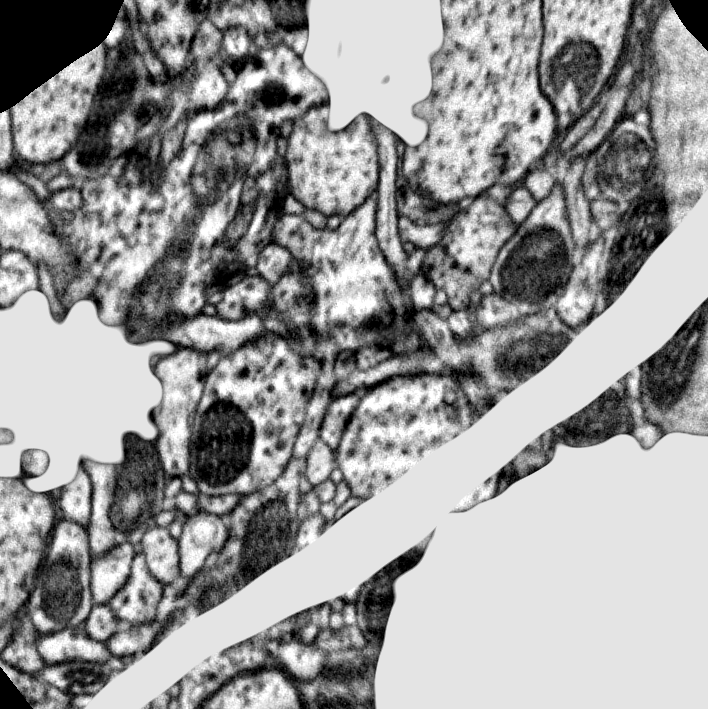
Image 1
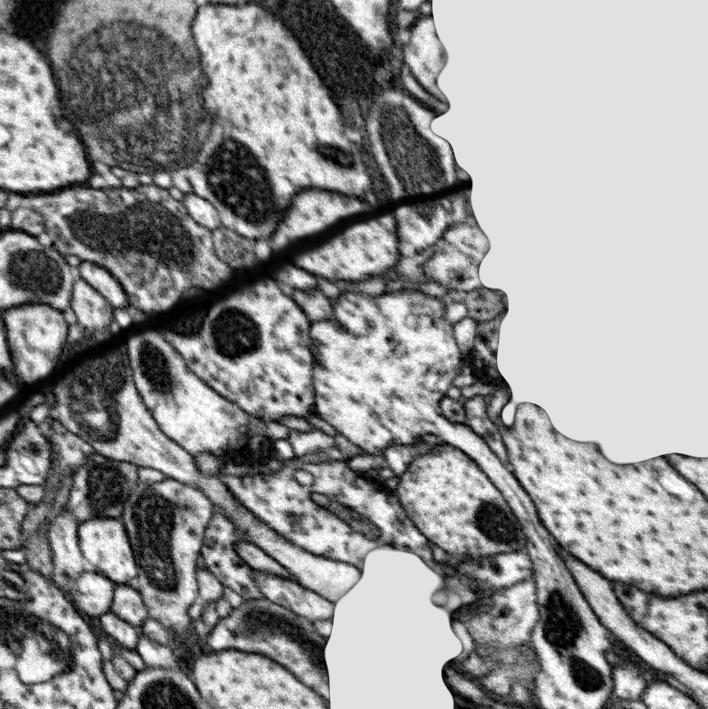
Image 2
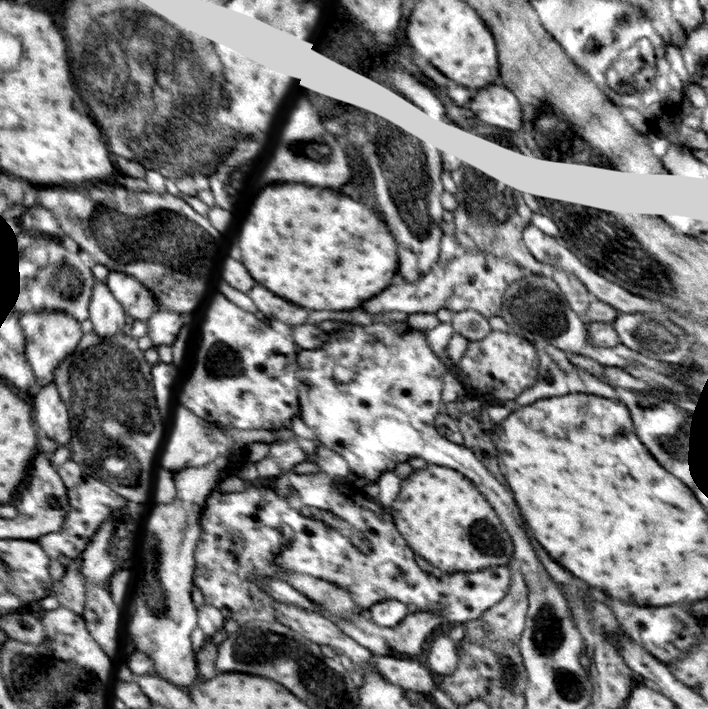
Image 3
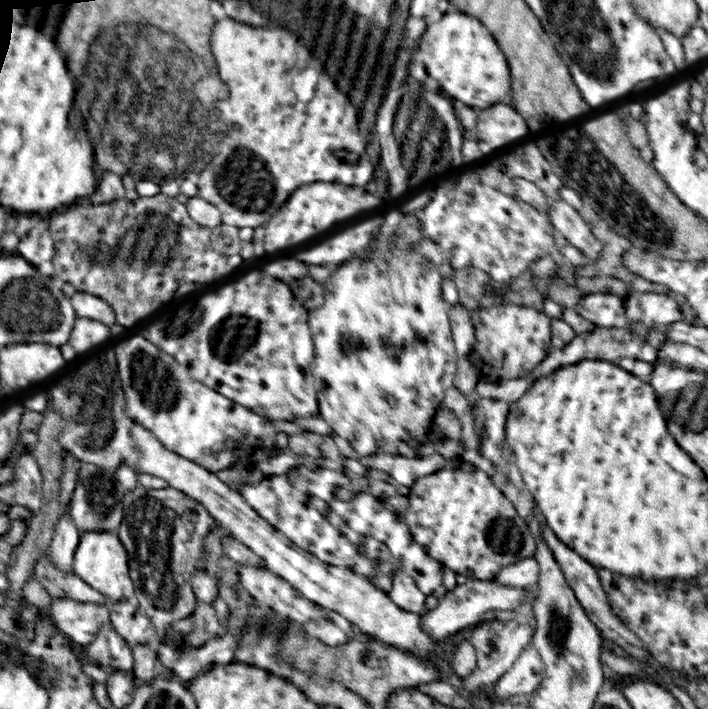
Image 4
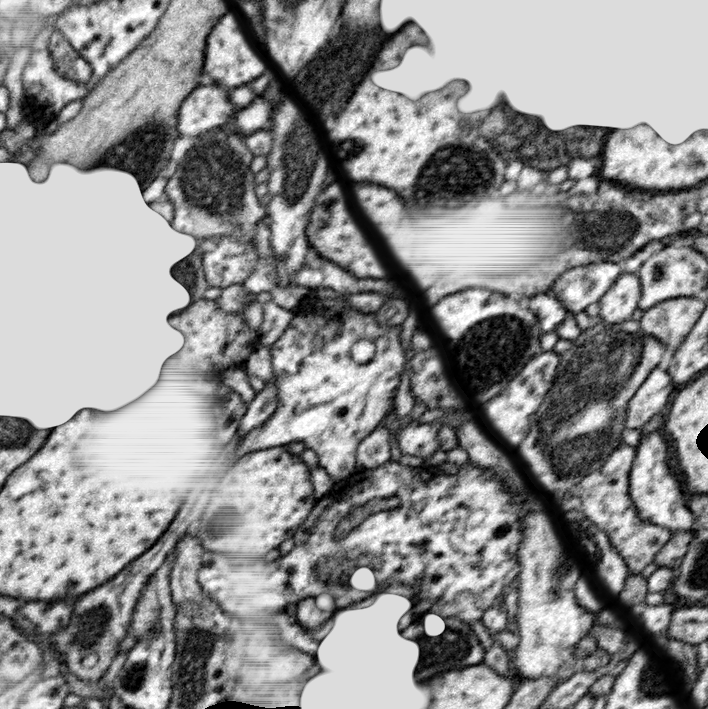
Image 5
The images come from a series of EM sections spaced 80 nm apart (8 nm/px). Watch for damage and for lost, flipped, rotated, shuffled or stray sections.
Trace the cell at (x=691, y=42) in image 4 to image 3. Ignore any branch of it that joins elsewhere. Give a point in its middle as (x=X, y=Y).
(x=686, y=7)

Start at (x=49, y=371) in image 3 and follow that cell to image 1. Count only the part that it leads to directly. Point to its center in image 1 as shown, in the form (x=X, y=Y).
(x=109, y=572)

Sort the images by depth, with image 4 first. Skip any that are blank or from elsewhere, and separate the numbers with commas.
4, 2, 3, 5, 1

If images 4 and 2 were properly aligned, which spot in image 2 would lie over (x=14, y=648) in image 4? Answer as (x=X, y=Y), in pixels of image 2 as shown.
(x=16, y=615)

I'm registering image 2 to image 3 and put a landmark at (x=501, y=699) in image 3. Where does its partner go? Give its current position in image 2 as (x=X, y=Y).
(x=517, y=685)

